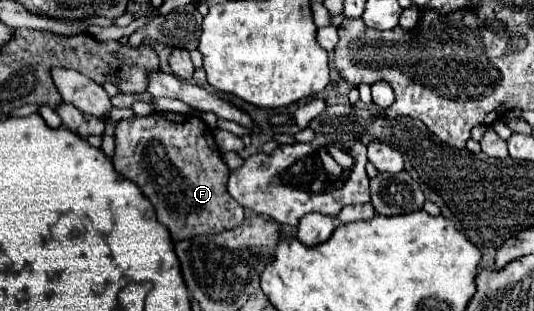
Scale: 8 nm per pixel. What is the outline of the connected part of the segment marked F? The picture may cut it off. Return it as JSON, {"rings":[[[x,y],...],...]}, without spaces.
{"rings":[[[152,112],[148,116],[132,116],[116,124],[116,154],[112,158],[114,168],[134,184],[138,184],[144,196],[156,208],[158,222],[164,224],[172,240],[186,240],[198,234],[218,234],[232,230],[242,224],[244,208],[230,198],[226,190],[228,166],[222,160],[222,154],[214,142],[212,128],[204,124],[198,116],[192,114],[172,114],[172,112]]]}

